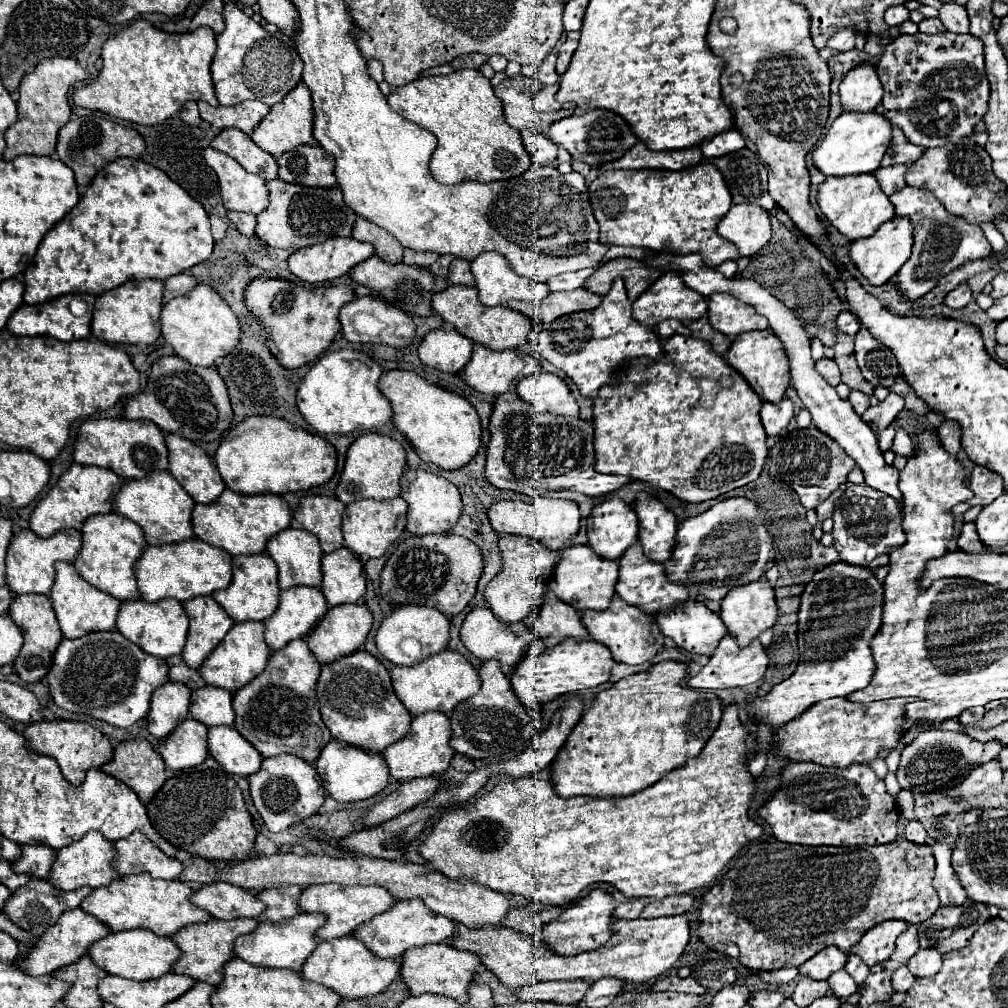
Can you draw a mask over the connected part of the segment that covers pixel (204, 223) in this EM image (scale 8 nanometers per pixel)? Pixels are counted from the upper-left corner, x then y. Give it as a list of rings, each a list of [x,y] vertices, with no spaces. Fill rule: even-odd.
[[[122,158],[106,166],[98,178],[92,180],[80,202],[44,236],[38,252],[24,272],[24,302],[44,304],[64,294],[104,294],[128,280],[158,278],[182,274],[192,266],[204,262],[212,254],[210,218],[200,202],[194,202],[190,194],[170,180],[162,170],[136,158]]]

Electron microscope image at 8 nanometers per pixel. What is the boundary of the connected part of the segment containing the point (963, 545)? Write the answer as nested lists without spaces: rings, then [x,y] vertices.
[[[974,522],[964,524],[964,528],[960,532],[960,538],[958,538],[958,548],[966,550],[966,552],[986,552],[988,550],[988,546],[980,542]]]

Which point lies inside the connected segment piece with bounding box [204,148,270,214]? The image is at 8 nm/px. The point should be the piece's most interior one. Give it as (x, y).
(243, 191)

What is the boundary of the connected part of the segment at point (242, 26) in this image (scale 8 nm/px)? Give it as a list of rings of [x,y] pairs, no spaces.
[[[236,2],[224,6],[224,22],[226,28],[216,36],[218,50],[212,60],[212,80],[218,102],[222,106],[232,106],[244,100],[262,100],[274,106],[302,80],[304,62],[294,44],[290,44],[290,36],[284,32],[270,34],[262,24],[246,16]]]

